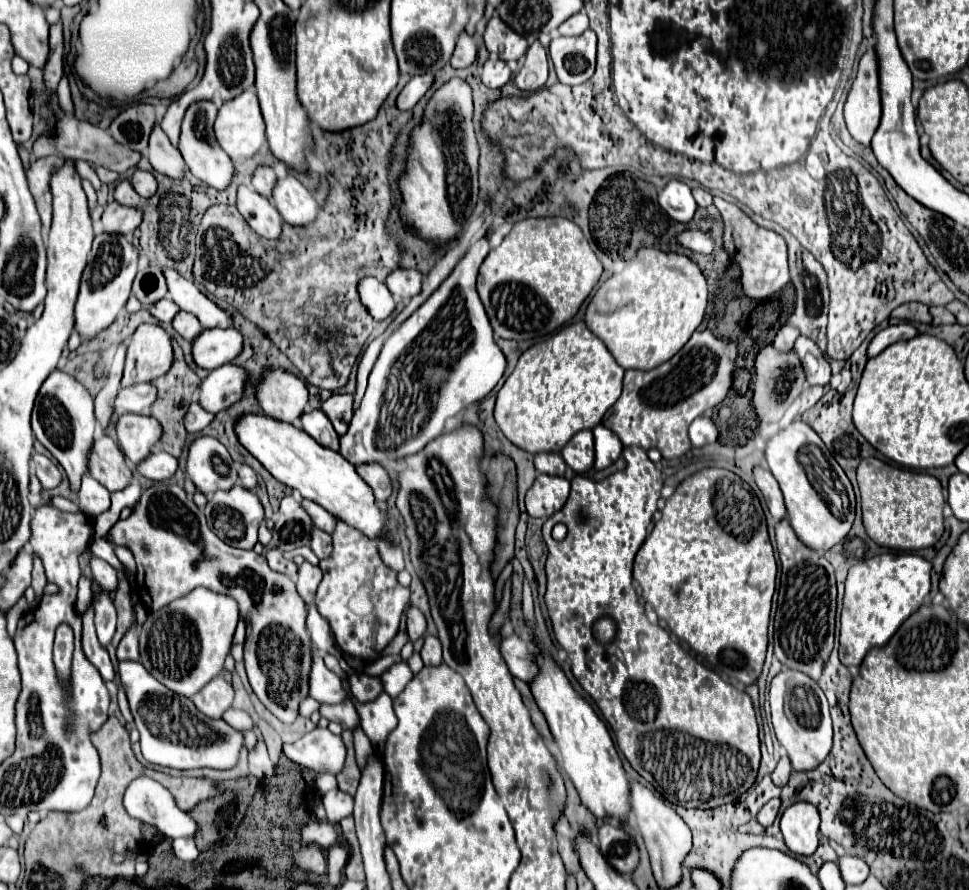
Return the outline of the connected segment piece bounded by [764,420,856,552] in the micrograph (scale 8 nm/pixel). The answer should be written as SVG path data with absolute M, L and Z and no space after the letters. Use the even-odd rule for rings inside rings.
M796 420L792 422L788 428L780 430L778 434L774 434L768 444L766 444L766 450L764 450L764 456L766 456L766 462L770 466L770 472L772 476L776 478L776 482L780 484L780 490L784 494L784 502L786 502L786 510L788 510L788 522L790 526L794 528L796 536L806 544L810 546L812 550L828 550L830 546L842 542L848 534L848 530L852 528L855 520L855 493L851 482L847 476L842 476L847 496L849 497L849 510L844 520L836 518L828 504L822 500L822 496L812 488L806 472L804 472L804 466L798 462L798 450L806 444L816 444L816 446L822 446L822 440L818 438L818 434L802 420Z

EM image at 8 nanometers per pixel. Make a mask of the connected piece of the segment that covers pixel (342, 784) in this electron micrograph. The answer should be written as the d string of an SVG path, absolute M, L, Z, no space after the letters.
M344 730L342 732L342 740L346 744L346 750L348 750L348 756L346 756L346 766L342 770L342 774L338 776L338 788L342 792L348 792L348 794L354 794L356 786L358 786L358 778L360 778L360 768L356 764L356 756L354 756L354 744L352 744L352 732L350 730Z

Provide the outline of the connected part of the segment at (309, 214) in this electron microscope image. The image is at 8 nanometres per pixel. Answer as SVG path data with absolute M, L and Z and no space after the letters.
M292 174L280 178L272 190L272 202L290 224L306 224L316 218L318 202L312 192Z

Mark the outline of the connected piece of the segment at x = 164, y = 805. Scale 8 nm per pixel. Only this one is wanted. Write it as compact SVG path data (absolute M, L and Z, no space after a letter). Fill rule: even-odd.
M140 776L136 780L130 782L126 794L124 794L124 806L128 810L128 814L132 814L132 818L138 818L146 824L156 826L166 838L180 838L180 836L194 836L198 830L198 824L194 822L194 818L190 818L188 812L180 810L174 796L156 780L148 778L148 776Z

